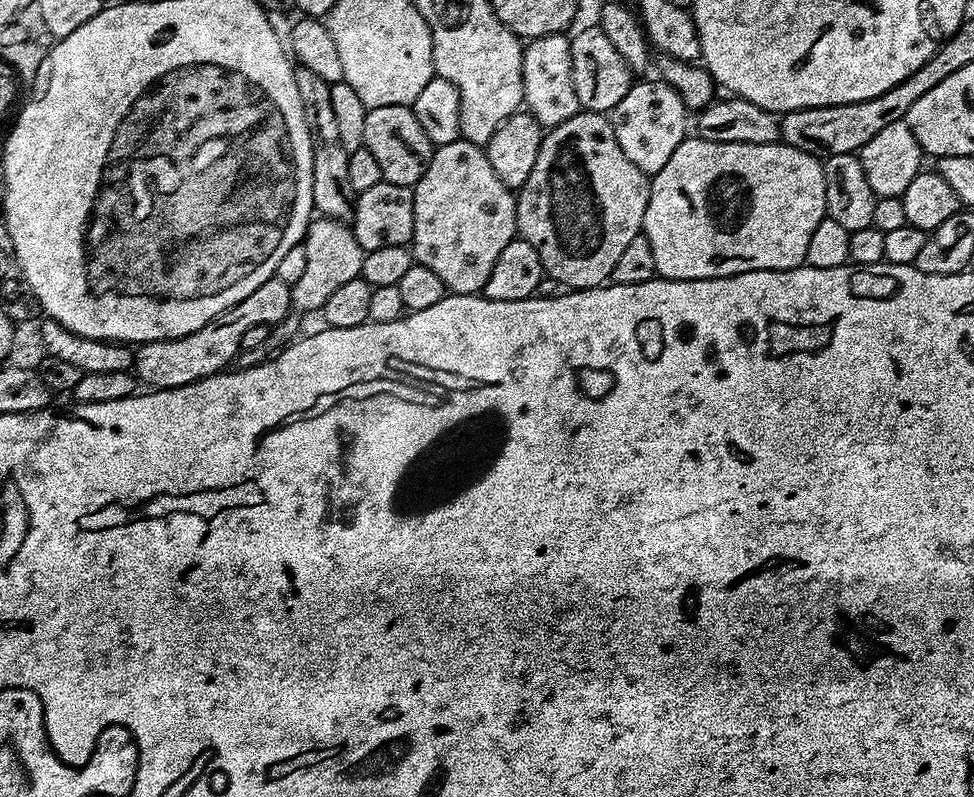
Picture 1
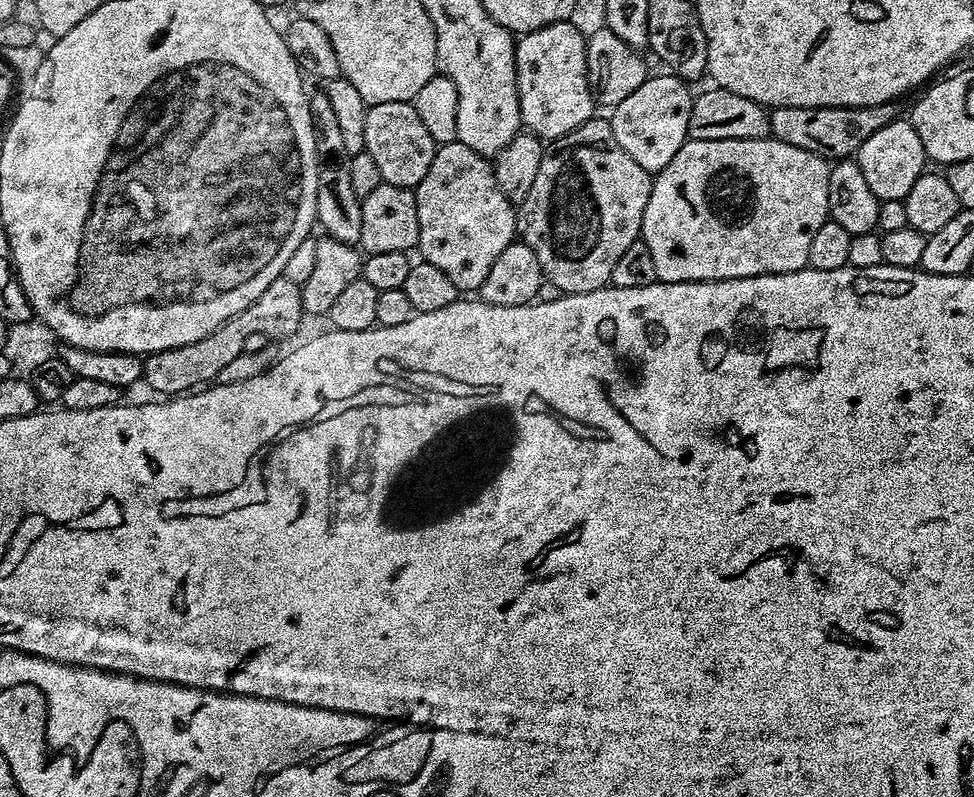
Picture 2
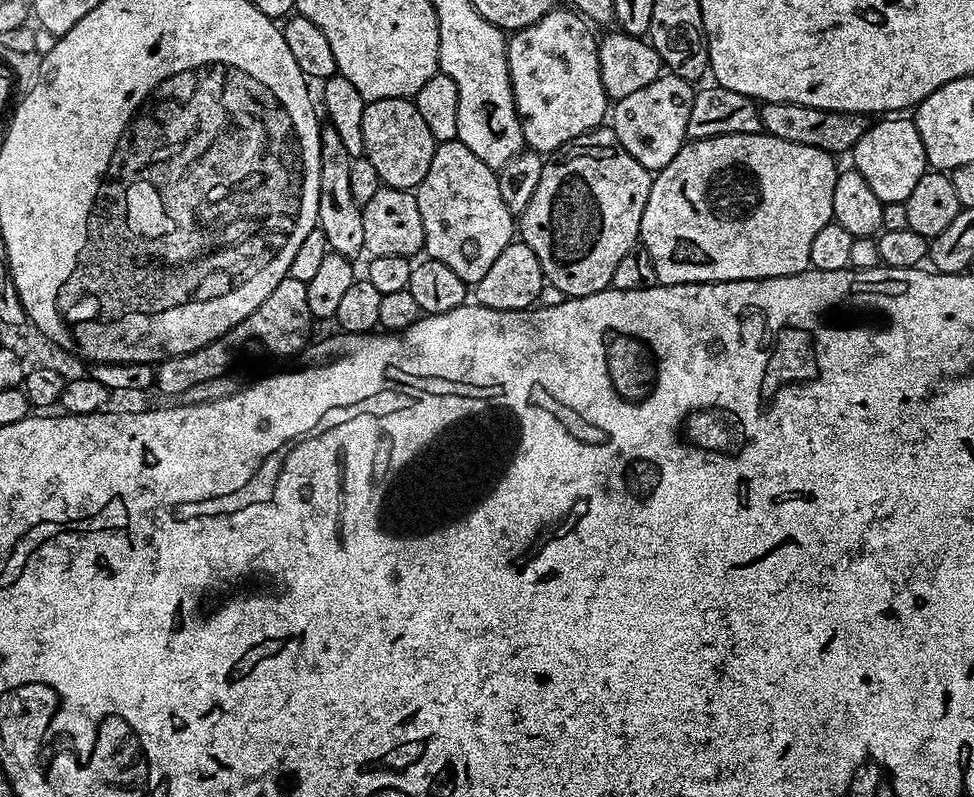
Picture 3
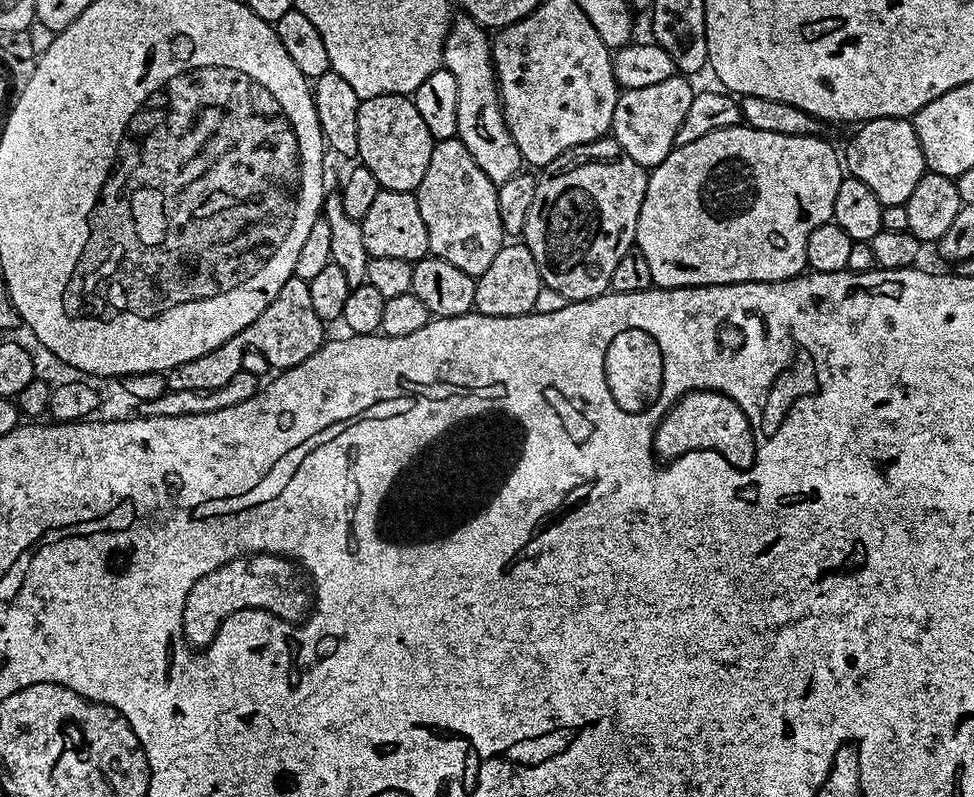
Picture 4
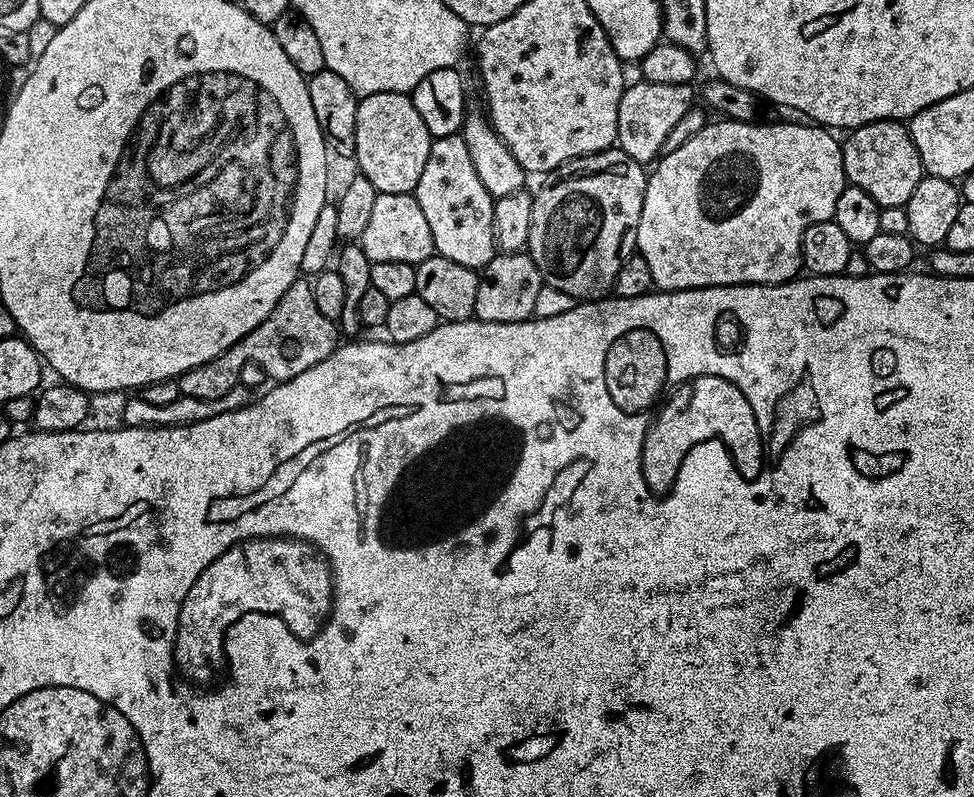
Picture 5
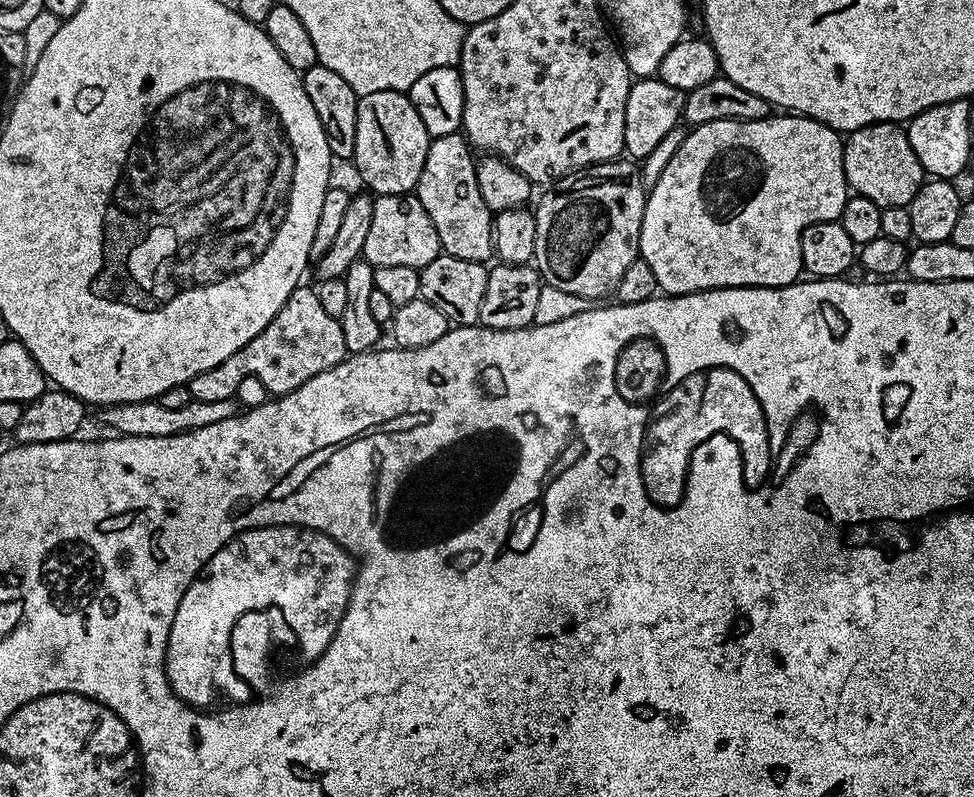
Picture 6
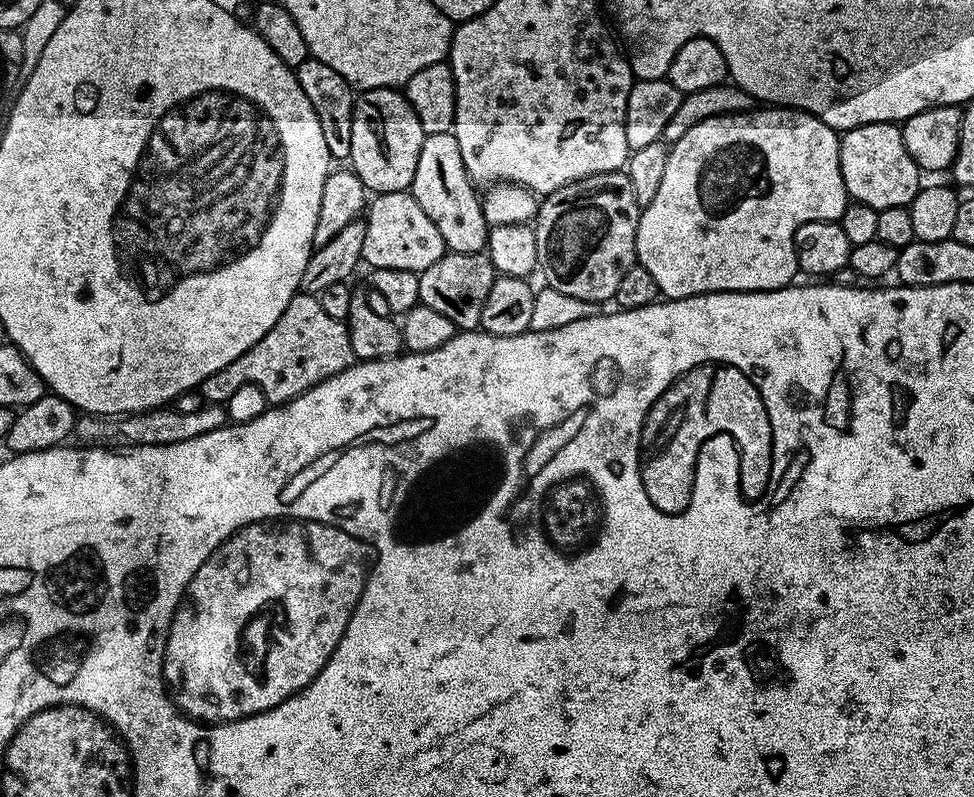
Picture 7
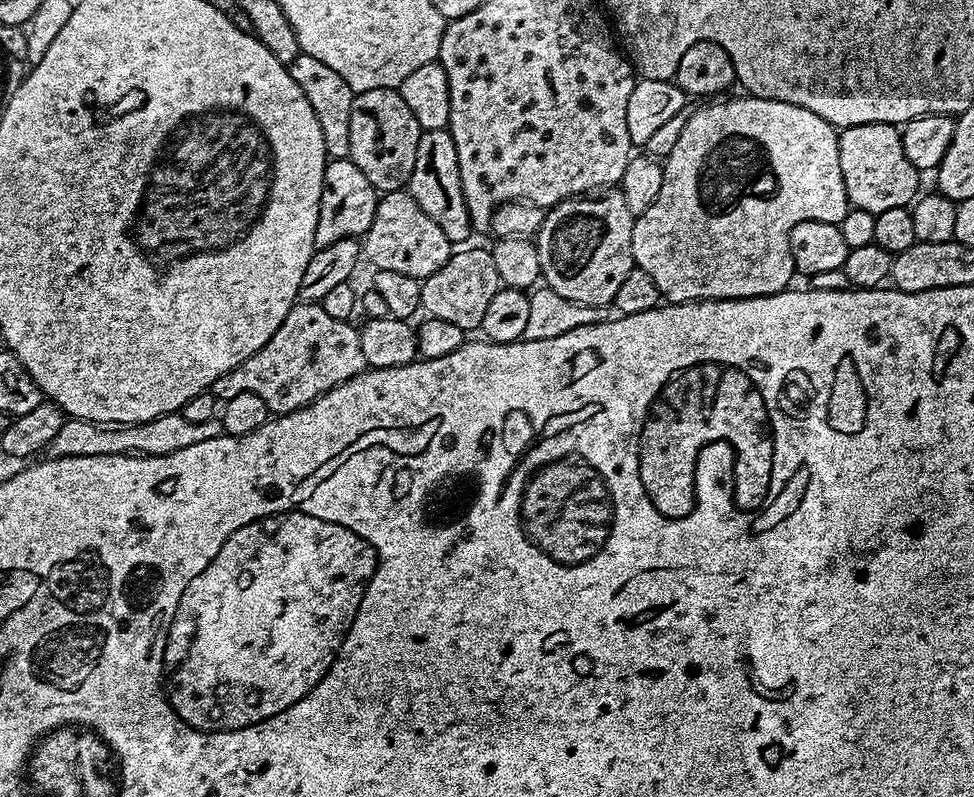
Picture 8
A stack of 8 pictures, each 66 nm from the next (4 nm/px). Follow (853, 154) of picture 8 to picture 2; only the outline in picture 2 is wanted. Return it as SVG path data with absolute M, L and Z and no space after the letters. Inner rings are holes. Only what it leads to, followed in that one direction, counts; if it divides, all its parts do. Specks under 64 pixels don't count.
M897 118L890 121L882 130L876 131L871 138L866 138L854 157L856 165L866 177L870 190L881 200L904 200L910 194L910 186L926 171L926 157L922 138L914 130L911 119Z

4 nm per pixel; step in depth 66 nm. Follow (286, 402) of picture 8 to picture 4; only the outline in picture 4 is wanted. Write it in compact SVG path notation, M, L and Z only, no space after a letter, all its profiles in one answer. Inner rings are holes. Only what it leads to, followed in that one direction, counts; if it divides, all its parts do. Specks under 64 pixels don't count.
M293 274L286 286L278 290L278 298L274 298L274 302L270 302L270 306L266 306L266 310L262 310L262 314L258 314L258 318L254 318L246 330L222 342L222 346L210 350L210 354L202 354L202 358L190 358L190 362L182 362L182 366L171 368L166 373L168 386L171 390L218 390L218 386L226 386L234 374L241 372L242 356L248 349L258 350L273 369L283 370L306 362L306 358L310 358L310 354L314 354L325 343L326 324L314 310L308 281Z

